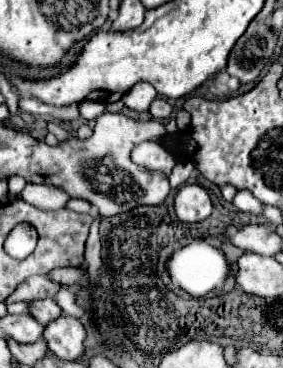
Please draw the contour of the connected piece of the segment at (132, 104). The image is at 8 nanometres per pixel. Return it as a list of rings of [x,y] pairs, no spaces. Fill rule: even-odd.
[[[141,81],[141,83],[135,83],[135,85],[123,95],[123,103],[125,103],[129,109],[137,111],[137,113],[145,113],[155,97],[157,97],[157,91],[153,89],[153,85]]]

